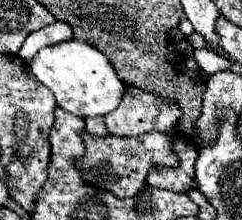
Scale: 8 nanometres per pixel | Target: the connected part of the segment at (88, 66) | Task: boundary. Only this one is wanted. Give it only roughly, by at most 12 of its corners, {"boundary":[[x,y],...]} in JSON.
{"boundary":[[68,40],[32,58],[60,108],[98,118],[124,84],[108,58]]}

